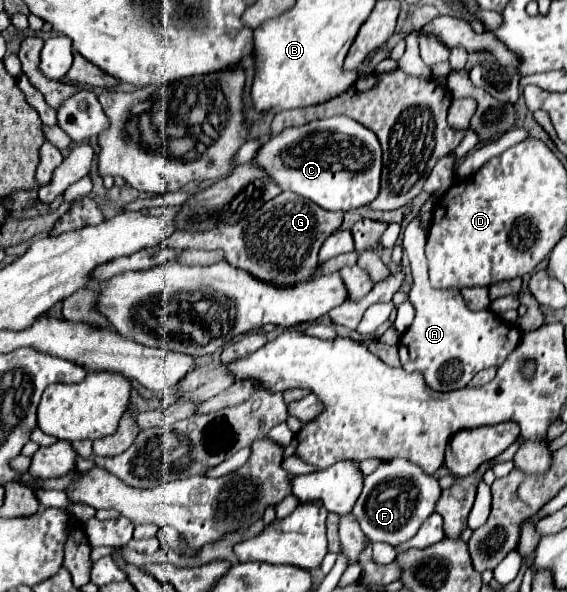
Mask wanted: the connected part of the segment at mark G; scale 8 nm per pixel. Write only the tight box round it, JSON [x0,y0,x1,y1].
[160,192,342,286]

